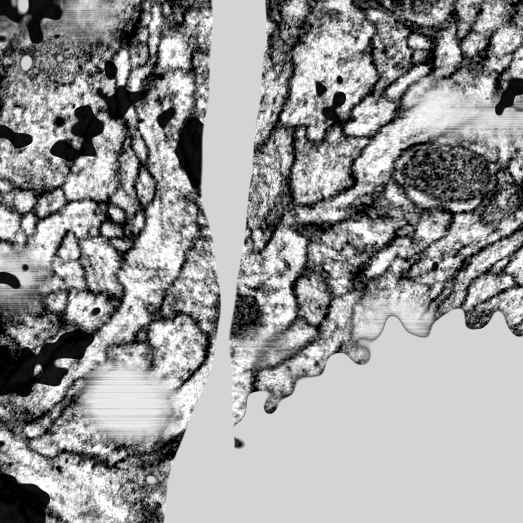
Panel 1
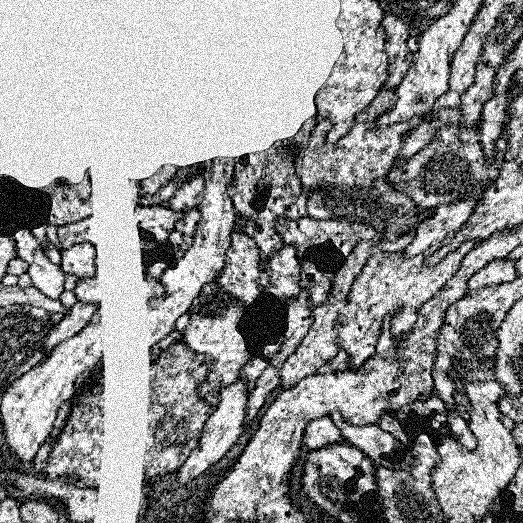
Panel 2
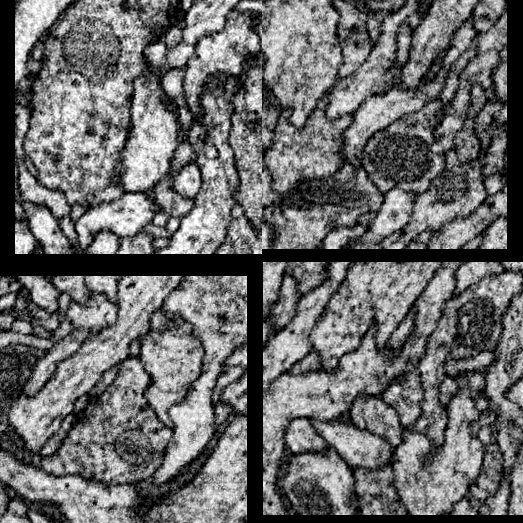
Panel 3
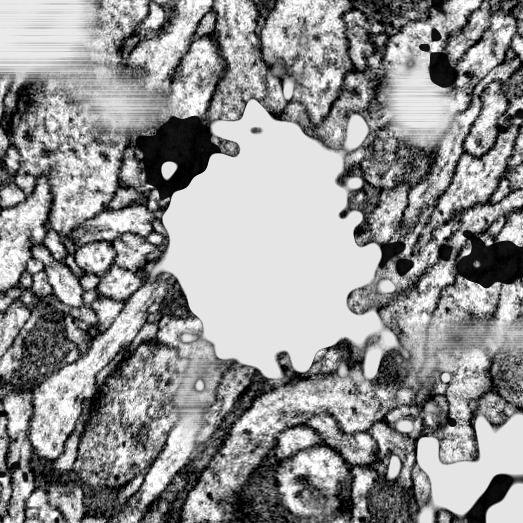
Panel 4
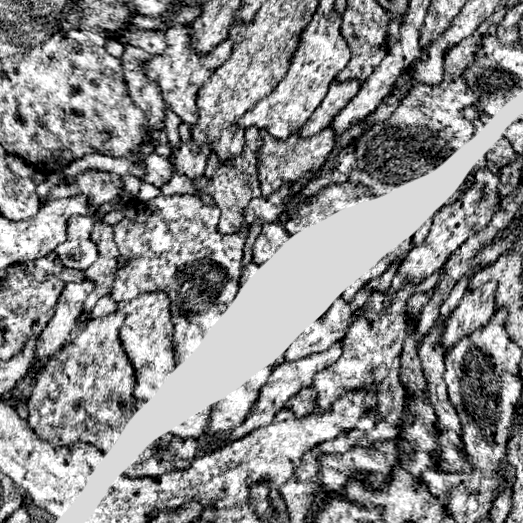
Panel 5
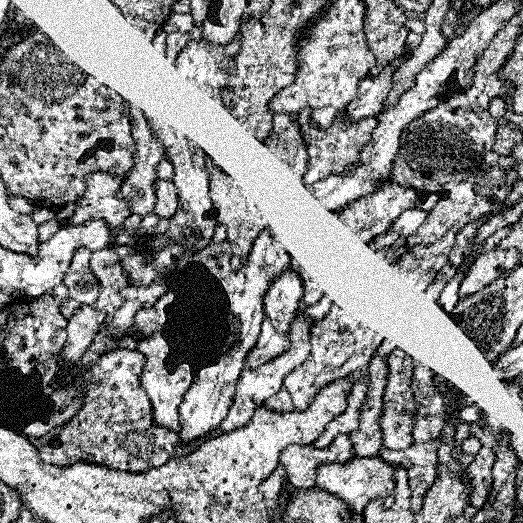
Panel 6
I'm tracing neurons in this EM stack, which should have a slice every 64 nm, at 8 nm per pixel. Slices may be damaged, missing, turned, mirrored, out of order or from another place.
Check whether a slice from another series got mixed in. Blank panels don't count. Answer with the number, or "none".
none

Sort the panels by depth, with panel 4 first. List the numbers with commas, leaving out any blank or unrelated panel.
4, 2, 3, 1, 6, 5

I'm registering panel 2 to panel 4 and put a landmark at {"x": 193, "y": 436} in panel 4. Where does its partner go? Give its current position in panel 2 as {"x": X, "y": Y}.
{"x": 231, "y": 429}

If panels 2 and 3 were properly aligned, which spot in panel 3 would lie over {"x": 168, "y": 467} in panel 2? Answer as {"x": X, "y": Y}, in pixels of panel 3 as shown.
{"x": 132, "y": 482}

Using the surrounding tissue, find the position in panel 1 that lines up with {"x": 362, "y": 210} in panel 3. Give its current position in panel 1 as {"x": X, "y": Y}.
{"x": 392, "y": 224}

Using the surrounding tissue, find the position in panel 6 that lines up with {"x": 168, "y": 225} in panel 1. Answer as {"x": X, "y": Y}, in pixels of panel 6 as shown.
{"x": 185, "y": 237}

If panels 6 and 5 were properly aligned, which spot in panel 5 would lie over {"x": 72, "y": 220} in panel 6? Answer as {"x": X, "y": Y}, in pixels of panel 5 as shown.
{"x": 69, "y": 188}

